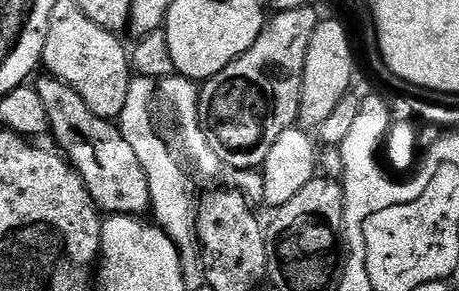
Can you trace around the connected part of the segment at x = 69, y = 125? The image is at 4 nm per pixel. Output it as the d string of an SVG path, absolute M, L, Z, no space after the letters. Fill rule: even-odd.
M43 76L37 82L37 88L45 108L49 108L51 133L55 134L67 161L81 176L85 188L89 188L89 196L93 196L100 211L107 216L146 215L151 209L149 180L145 180L145 168L141 168L137 152L133 152L133 147L129 140L125 140L118 125L110 118L97 116L97 112L93 112L89 104L85 104L85 100L81 100L81 96L69 88L69 84L59 82L56 78Z

